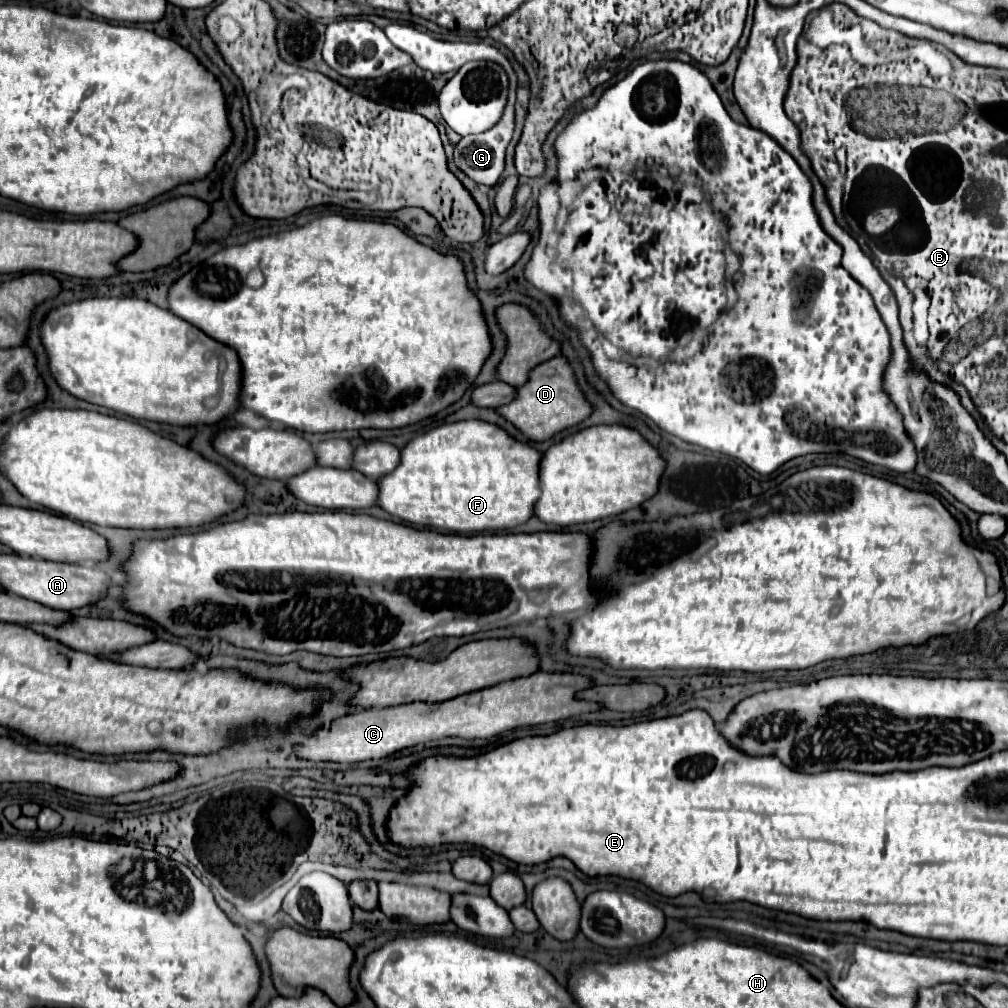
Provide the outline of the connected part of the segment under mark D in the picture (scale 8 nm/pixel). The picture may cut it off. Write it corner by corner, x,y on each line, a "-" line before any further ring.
556,356
536,366
530,374
530,380
518,388
516,400
510,402
508,406
498,408
498,412
514,426
518,426
530,440
542,442
586,420
594,412
594,406
586,400
586,396
578,388
574,370
570,368
568,360
564,356

